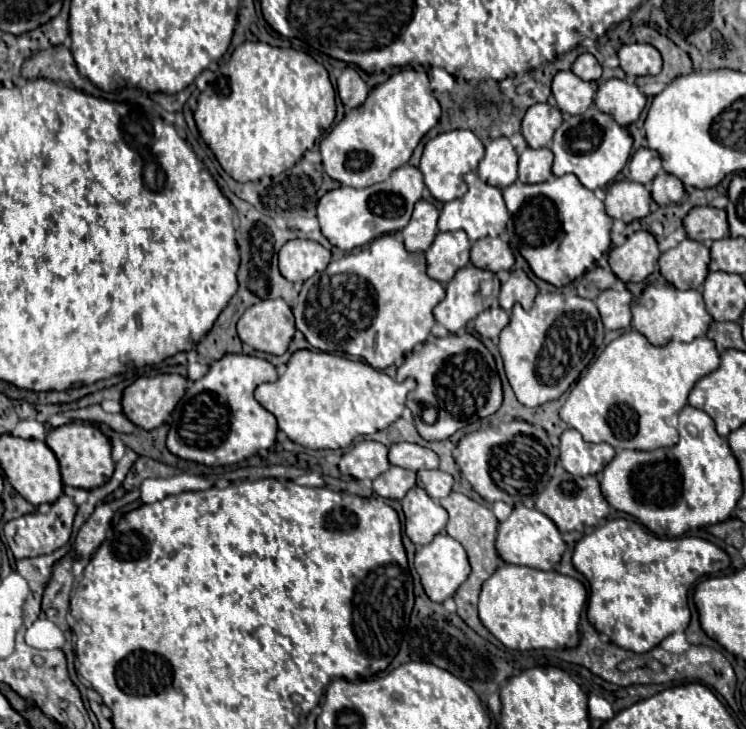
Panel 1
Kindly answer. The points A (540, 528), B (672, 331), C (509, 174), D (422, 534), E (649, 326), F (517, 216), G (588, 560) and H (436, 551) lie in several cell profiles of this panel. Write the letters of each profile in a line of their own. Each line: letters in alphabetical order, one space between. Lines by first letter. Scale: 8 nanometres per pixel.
A
B E
C
D
F
G
H

